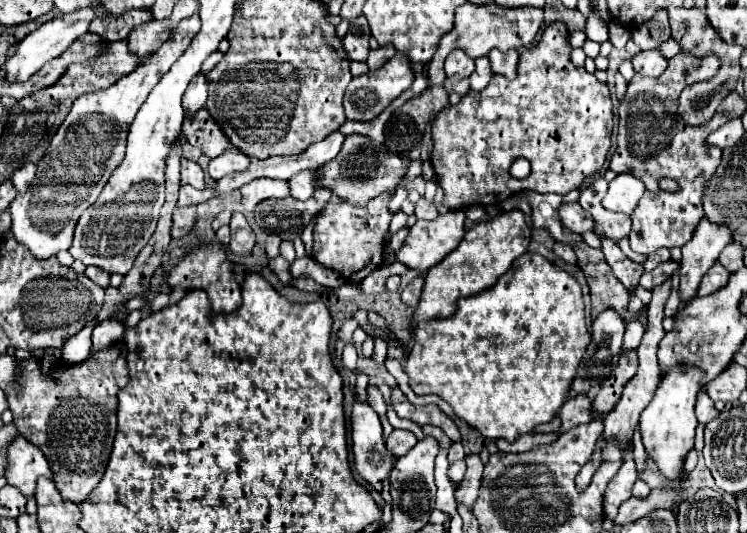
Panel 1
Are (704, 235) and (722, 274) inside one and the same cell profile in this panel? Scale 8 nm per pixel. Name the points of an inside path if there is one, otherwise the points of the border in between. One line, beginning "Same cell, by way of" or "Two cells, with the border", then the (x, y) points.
Two cells, with the border (697, 296), (704, 275), (717, 262)

